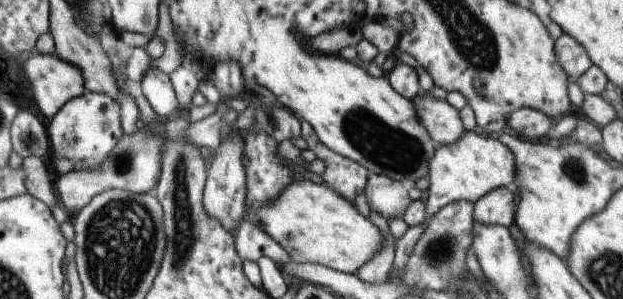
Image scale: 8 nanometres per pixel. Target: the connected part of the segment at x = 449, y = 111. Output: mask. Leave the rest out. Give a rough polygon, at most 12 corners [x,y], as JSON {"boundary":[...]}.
{"boundary":[[422,90],[412,97],[418,122],[437,146],[465,130],[458,111]]}

